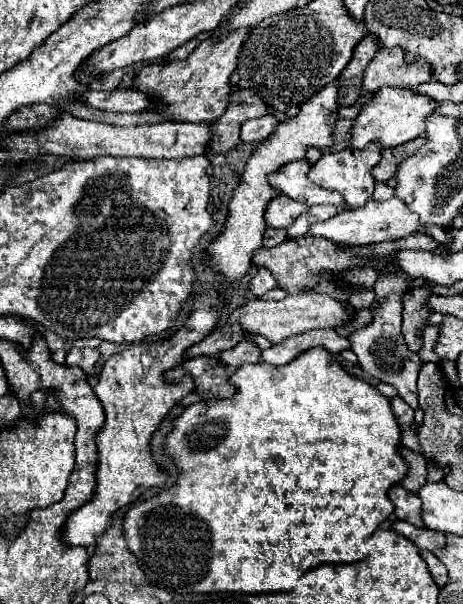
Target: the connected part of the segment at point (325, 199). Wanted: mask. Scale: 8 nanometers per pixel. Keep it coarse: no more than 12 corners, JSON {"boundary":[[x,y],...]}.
{"boundary":[[306,159],[290,161],[268,177],[282,195],[308,207],[346,209],[336,191],[306,177]]}

